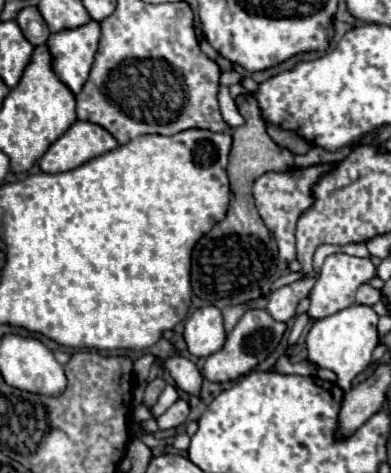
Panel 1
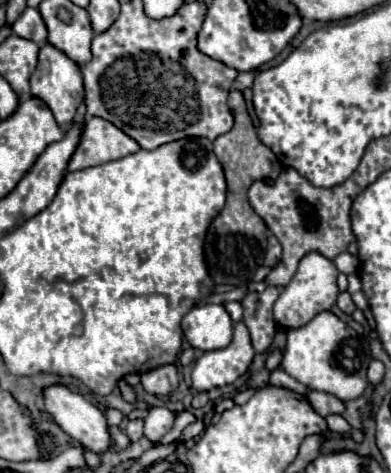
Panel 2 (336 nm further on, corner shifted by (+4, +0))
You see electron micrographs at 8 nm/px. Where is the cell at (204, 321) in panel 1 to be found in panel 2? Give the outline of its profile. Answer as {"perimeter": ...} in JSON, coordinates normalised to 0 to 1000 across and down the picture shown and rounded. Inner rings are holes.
{"perimeter":[[[532,641],[471,666],[465,700],[496,738],[573,738],[593,721],[593,674],[573,645]]]}

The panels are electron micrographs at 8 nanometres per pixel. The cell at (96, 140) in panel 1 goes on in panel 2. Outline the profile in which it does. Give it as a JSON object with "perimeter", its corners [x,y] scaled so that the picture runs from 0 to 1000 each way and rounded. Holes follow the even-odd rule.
{"perimeter":[[[220,247],[210,298],[179,336],[174,362],[240,353],[348,323],[358,307],[261,247]]]}

